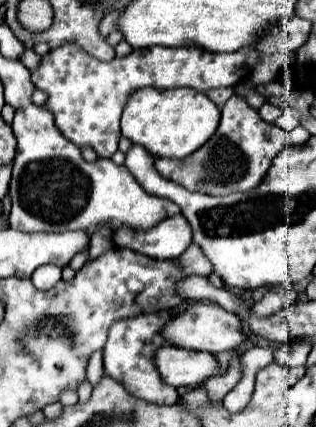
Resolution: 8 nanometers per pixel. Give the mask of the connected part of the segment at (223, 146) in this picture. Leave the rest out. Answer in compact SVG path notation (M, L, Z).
M233 95L221 109L221 123L215 131L215 139L211 137L201 149L197 149L193 155L185 157L185 159L155 159L155 169L169 181L175 181L179 185L183 185L189 191L199 191L205 195L231 195L237 191L251 191L255 189L261 179L265 177L271 161L275 159L275 155L281 151L281 147L285 147L289 143L289 137L283 129L279 129L273 123L267 123L259 117L259 113L247 105L247 101L239 95Z

